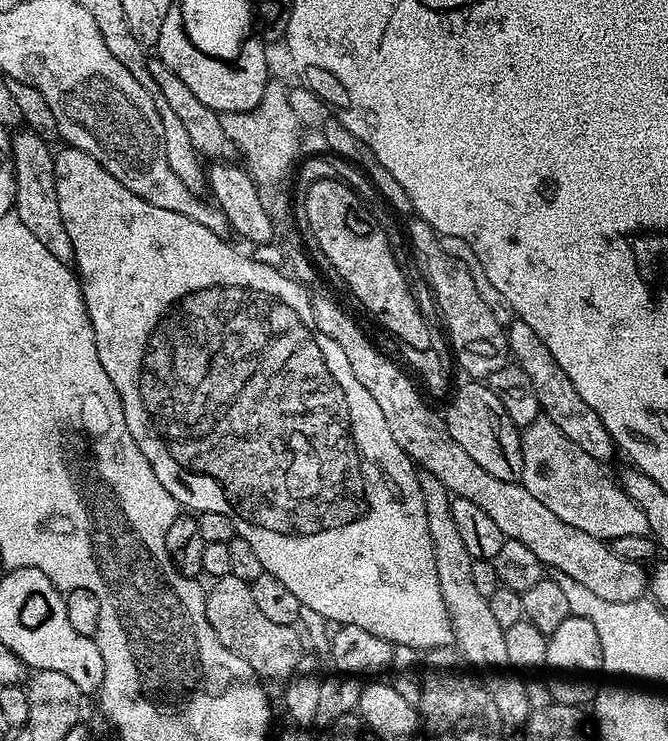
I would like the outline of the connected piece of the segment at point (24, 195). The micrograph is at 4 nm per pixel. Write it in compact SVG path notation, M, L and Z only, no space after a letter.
M17 131L12 136L12 165L16 175L14 186L14 210L18 218L29 228L30 234L58 258L58 262L71 265L74 261L74 242L66 234L66 222L62 222L62 210L58 210L58 190L56 189L56 157L53 149L48 149L49 141L36 132Z

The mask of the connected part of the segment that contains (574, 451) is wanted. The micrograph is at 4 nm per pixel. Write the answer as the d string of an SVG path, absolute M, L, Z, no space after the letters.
M546 418L535 420L520 433L522 446L522 474L524 488L547 506L562 522L586 530L594 538L611 542L626 534L649 535L646 514L626 495L615 479L603 472L601 461L590 458L586 450L574 446L554 422Z

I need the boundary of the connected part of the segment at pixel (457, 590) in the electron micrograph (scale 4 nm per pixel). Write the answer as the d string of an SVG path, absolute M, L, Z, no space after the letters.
M429 472L419 473L420 489L426 506L426 526L434 550L434 566L438 574L438 590L442 590L442 602L446 602L448 620L452 624L455 647L476 668L504 668L506 658L506 638L504 628L498 626L494 613L490 611L488 597L478 594L472 580L472 555L466 550L454 522L450 493L442 482Z

